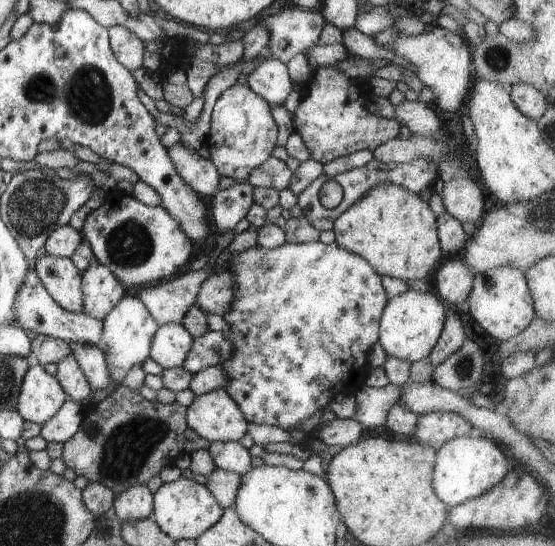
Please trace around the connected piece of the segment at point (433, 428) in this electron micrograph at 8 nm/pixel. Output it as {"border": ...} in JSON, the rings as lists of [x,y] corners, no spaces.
{"border":[[[433,411],[419,415],[415,427],[416,441],[438,450],[447,441],[469,436],[472,425],[459,413]]]}

